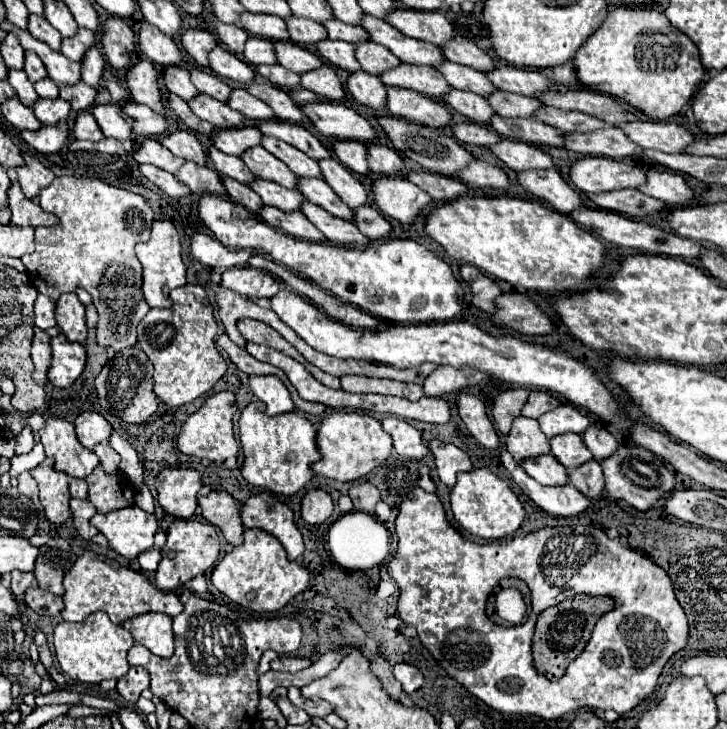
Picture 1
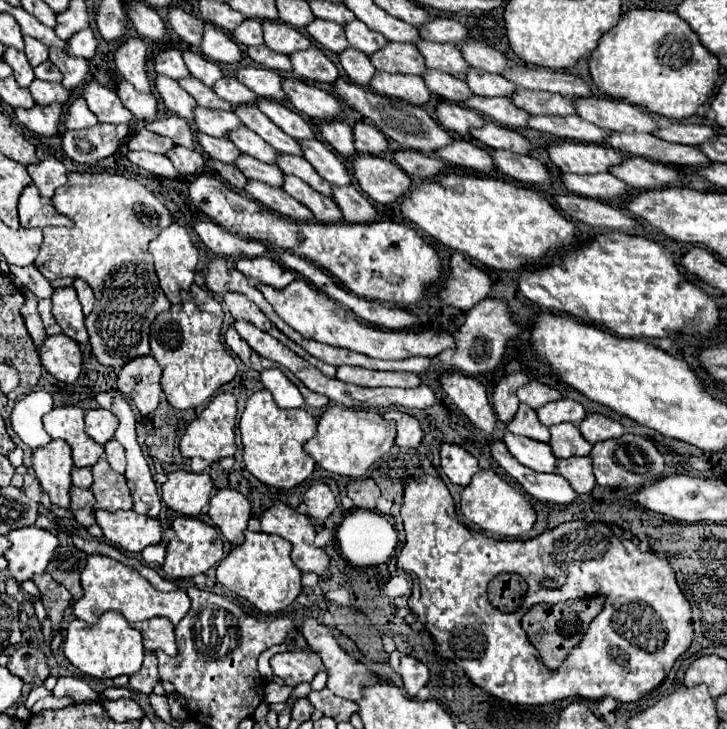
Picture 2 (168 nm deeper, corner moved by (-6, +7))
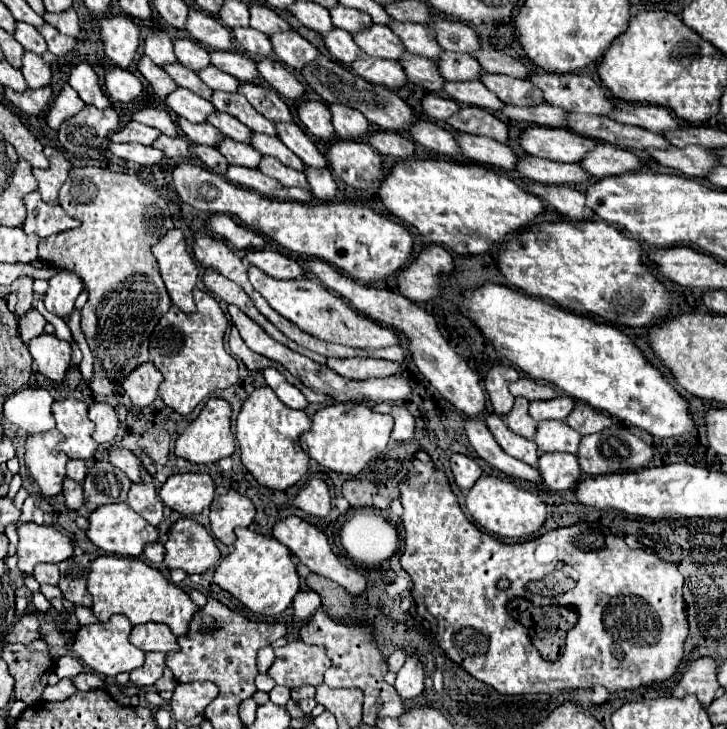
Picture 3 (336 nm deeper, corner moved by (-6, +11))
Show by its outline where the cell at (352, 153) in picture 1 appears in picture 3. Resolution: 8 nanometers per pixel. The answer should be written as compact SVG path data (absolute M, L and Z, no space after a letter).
M303 100L297 106L297 116L301 120L301 124L317 138L321 140L333 140L335 130L331 126L331 112L323 102L317 100Z

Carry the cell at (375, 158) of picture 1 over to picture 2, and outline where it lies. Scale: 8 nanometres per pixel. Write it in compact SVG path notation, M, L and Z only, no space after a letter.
M357 122L353 126L353 134L355 134L355 148L359 156L381 156L389 150L389 142L387 138L373 126L367 122Z

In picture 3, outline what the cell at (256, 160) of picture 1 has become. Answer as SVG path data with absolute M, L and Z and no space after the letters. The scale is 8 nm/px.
M213 112L209 118L207 118L209 124L213 124L215 128L219 128L225 136L237 140L237 142L249 142L251 138L251 130L241 124L235 116L231 114L223 114L223 112Z

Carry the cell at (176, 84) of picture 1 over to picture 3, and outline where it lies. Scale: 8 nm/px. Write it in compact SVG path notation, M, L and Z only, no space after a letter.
M153 32L143 40L143 54L149 56L157 66L175 62L175 54L173 54L173 42L165 32Z

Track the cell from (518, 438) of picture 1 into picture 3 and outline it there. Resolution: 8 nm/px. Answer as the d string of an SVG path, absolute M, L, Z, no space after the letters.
M515 398L515 404L513 404L511 412L505 416L505 420L507 420L507 426L511 432L515 432L527 440L533 440L537 422L531 420L527 408L529 408L529 402L525 398Z

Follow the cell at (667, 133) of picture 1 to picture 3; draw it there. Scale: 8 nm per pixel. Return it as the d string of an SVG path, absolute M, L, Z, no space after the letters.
M531 72L527 80L541 88L543 98L549 104L559 106L567 112L607 116L613 110L613 104L603 94L603 88L597 86L589 76Z

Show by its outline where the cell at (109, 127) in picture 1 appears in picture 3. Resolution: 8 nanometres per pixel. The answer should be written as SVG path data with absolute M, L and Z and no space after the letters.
M79 62L71 68L69 84L73 86L73 90L79 94L79 98L85 104L95 104L101 110L111 106L107 94L101 90L101 86L97 82L97 74L93 72L93 68L87 62Z

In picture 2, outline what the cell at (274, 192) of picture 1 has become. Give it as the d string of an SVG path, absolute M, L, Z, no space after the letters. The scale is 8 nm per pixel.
M241 156L235 166L249 178L249 180L259 180L259 182L265 182L273 188L283 188L283 172L279 166L275 164L265 164L265 162L259 162L251 156Z

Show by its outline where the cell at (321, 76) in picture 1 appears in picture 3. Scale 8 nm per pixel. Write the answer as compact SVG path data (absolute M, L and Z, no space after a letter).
M287 30L287 32L275 32L269 36L271 44L273 44L273 52L275 56L287 64L289 68L299 70L301 66L305 66L307 62L315 60L315 56L319 54L319 50L309 44L305 38L301 38L297 32Z

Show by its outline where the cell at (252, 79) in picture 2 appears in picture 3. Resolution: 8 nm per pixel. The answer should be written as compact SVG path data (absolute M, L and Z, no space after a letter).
M213 50L211 52L211 64L223 72L235 76L237 80L243 80L243 82L257 82L259 80L259 72L255 68L255 62L237 54L237 52Z

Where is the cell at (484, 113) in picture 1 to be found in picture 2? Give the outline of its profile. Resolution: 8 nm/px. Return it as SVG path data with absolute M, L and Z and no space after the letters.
M427 70L423 74L423 80L431 88L433 94L441 96L443 100L455 102L455 104L465 104L465 100L475 96L471 92L471 88L467 88L465 80L455 78L451 74L445 74L445 72L439 72L439 70Z

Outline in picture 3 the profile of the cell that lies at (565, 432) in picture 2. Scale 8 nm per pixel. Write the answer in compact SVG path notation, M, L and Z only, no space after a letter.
M559 420L539 422L533 438L533 442L541 452L571 452L571 454L577 452L579 440L581 440L581 434Z

